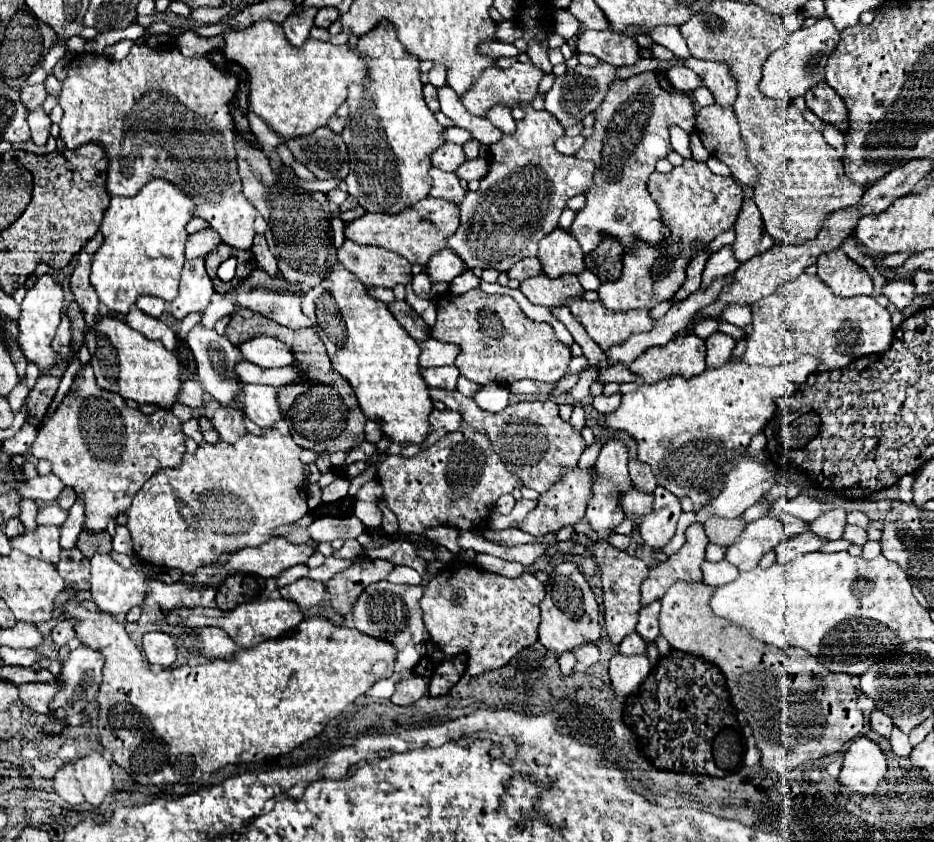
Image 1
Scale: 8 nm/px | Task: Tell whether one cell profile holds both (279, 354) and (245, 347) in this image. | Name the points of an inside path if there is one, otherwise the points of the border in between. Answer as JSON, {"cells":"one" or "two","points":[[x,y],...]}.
{"cells":"one","points":[[262,356]]}

